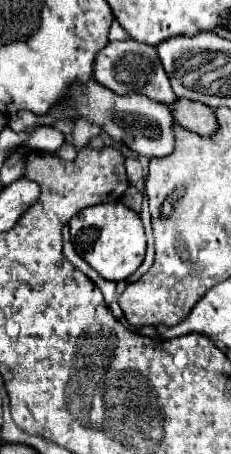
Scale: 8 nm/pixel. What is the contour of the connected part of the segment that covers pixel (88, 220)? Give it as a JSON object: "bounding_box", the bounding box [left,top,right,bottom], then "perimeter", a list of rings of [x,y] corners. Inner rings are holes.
{"bounding_box":[70,201,146,281],"perimeter":[[[120,201],[86,207],[76,213],[76,217],[70,221],[70,235],[76,253],[108,281],[124,281],[144,261],[146,237],[140,215]]]}

